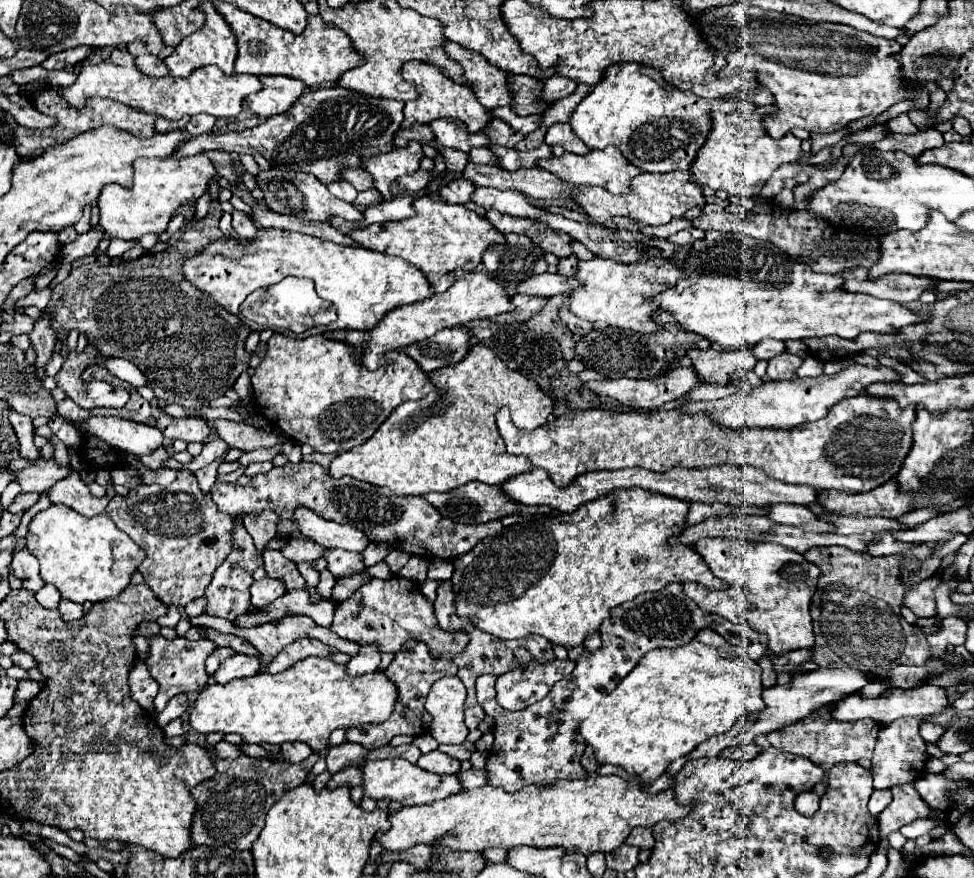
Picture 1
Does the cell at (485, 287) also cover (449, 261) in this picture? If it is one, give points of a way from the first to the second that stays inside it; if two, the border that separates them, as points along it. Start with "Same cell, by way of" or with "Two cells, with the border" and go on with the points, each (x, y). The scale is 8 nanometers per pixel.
Two cells, with the border (433, 293), (445, 292), (455, 282), (455, 278), (451, 275), (451, 273), (454, 272), (454, 270), (462, 269), (468, 272), (473, 272), (480, 269)

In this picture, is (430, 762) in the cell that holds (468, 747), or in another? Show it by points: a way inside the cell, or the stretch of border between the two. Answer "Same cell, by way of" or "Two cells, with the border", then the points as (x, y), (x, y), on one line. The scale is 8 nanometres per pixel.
Two cells, with the border (439, 749), (444, 754), (447, 754), (448, 756), (451, 756), (452, 758), (455, 758), (456, 760), (459, 760), (463, 763)

